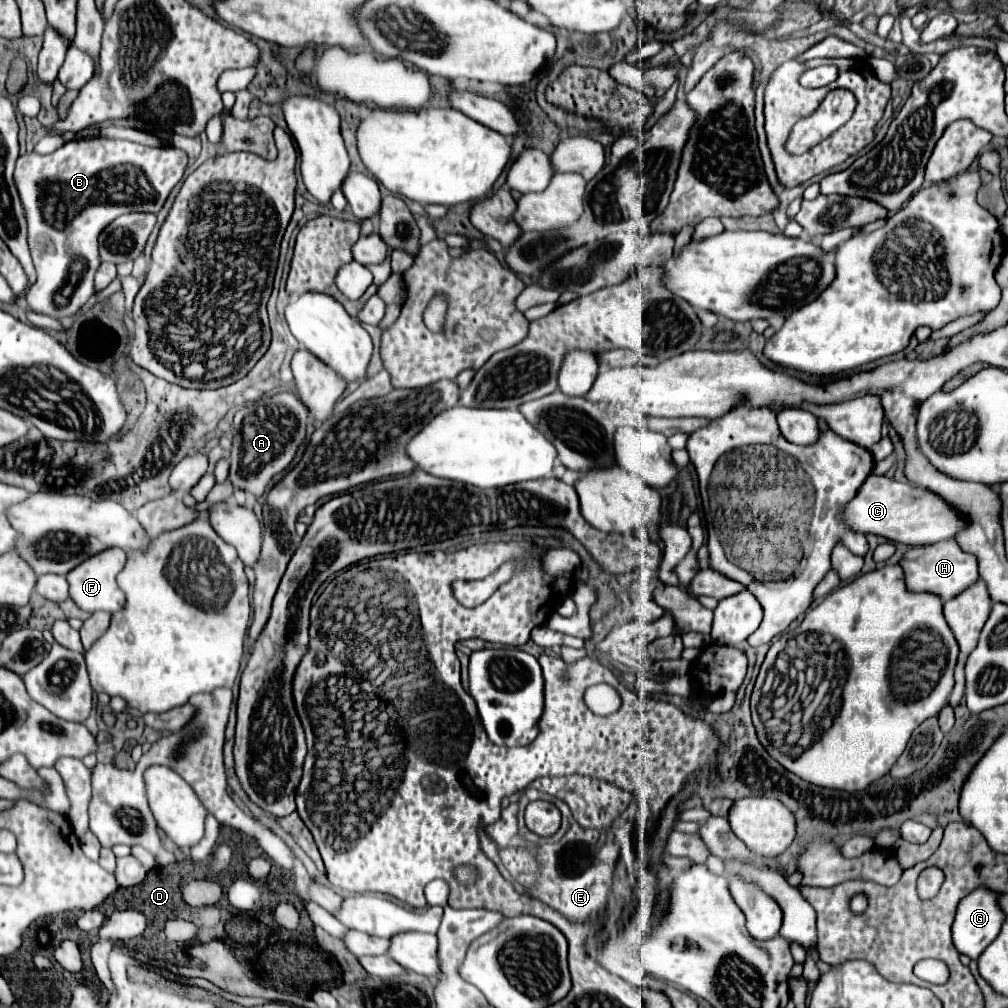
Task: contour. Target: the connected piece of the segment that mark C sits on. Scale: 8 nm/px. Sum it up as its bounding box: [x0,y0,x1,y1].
[845,475,969,545]

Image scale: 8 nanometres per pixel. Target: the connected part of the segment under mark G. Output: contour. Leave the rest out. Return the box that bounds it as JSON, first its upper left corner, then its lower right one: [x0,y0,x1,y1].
[953,885,1005,959]

